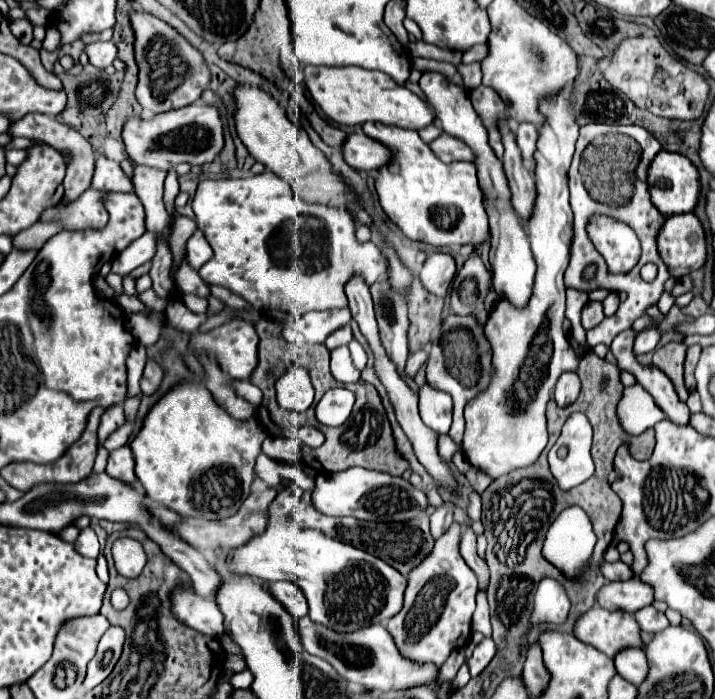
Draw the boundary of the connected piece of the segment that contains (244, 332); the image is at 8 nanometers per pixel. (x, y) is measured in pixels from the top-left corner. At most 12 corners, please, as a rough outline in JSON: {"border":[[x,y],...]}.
{"border":[[234,318],[190,348],[210,352],[238,380],[258,362],[254,324]]}

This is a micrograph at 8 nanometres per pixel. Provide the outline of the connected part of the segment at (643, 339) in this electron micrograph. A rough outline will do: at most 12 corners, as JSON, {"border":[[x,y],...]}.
{"border":[[644,330],[636,336],[634,352],[646,354],[660,340],[660,330]]}

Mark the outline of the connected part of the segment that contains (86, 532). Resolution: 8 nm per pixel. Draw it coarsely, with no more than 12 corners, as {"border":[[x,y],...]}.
{"border":[[84,528],[74,542],[82,556],[96,558],[100,544],[92,528]]}

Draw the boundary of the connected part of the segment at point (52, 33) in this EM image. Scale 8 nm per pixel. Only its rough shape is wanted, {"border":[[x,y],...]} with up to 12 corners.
{"border":[[46,28],[42,46],[52,52],[60,44],[60,32]]}

